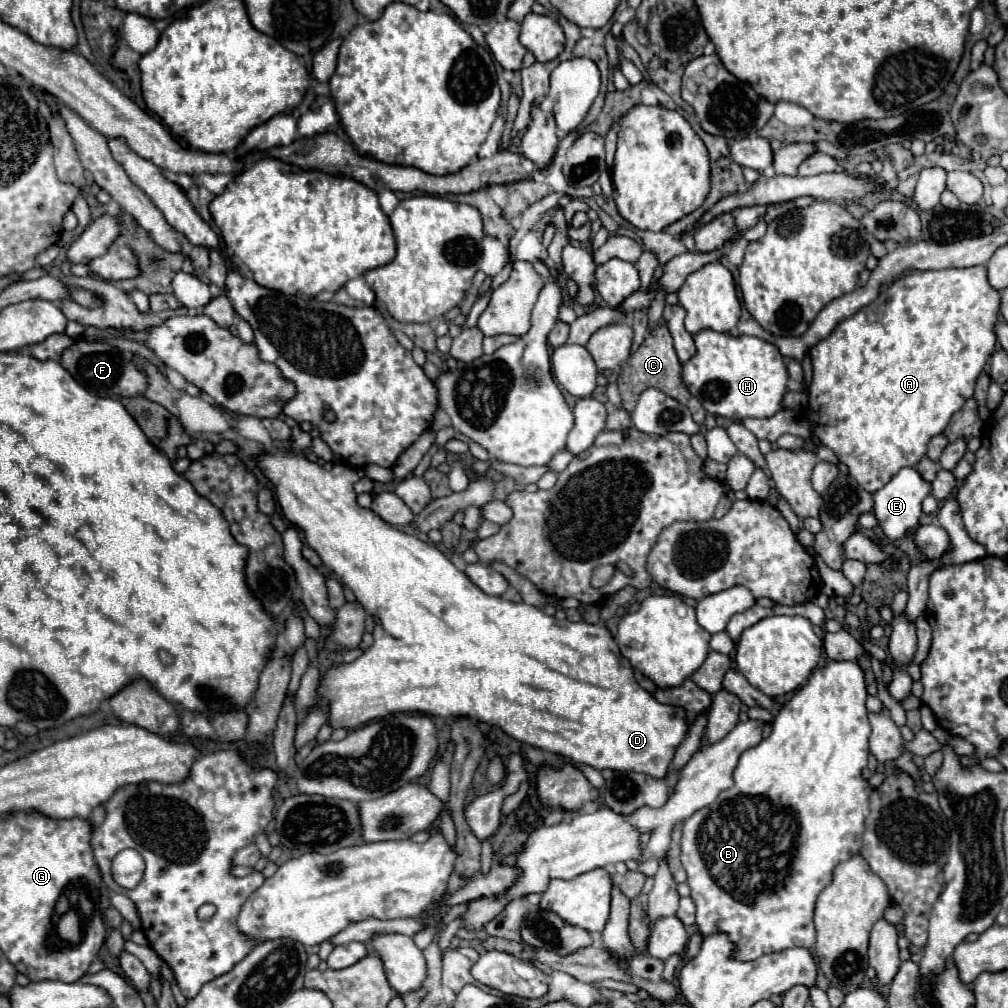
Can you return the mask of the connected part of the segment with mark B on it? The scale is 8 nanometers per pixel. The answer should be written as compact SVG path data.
M831 661L825 667L817 667L809 679L809 683L799 689L789 703L775 715L773 721L773 731L767 739L763 739L759 745L747 749L741 757L739 763L733 771L733 785L735 789L727 789L717 797L717 801L711 807L699 809L693 813L681 829L681 865L687 871L687 885L691 887L691 899L695 901L697 907L697 929L703 937L715 935L715 933L725 933L729 941L735 945L733 959L737 961L753 961L761 955L773 953L773 951L783 951L791 947L807 947L811 949L815 945L815 923L813 923L813 911L815 911L815 901L817 895L831 883L833 879L833 869L841 863L851 859L853 855L859 855L861 851L861 835L865 831L865 817L869 815L869 795L871 795L871 785L861 777L861 771L867 767L867 757L869 757L869 721L867 721L867 687L865 687L865 677L863 669L859 667L857 661Z

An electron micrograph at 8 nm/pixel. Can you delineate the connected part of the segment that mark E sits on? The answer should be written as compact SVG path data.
M903 467L893 481L889 481L883 489L873 493L873 515L879 521L879 527L889 539L901 539L905 533L913 531L921 517L921 503L931 493L931 483L927 483L915 469Z

